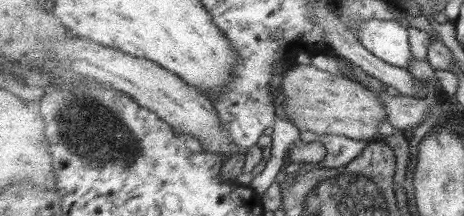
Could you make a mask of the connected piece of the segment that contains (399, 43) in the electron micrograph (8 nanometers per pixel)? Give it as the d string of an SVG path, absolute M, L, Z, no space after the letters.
M364 20L360 24L360 41L371 54L389 64L403 67L411 60L409 30L396 20Z

